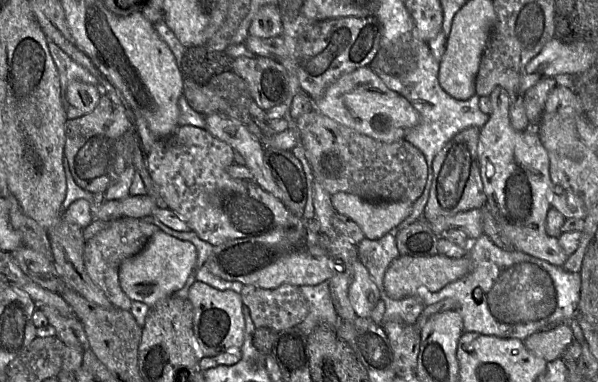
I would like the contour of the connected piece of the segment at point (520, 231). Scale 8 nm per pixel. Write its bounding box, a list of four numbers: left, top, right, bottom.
[477,86,569,267]

